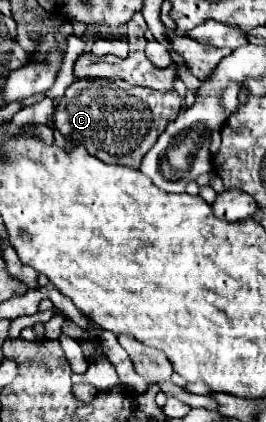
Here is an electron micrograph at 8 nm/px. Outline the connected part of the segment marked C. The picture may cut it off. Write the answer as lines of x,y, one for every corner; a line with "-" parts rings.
79,79
73,81
57,103
53,123
69,143
83,143
87,151
101,161
139,169
141,159
157,137
177,119
179,107
181,99
175,91
161,93
145,87
131,87
125,81

